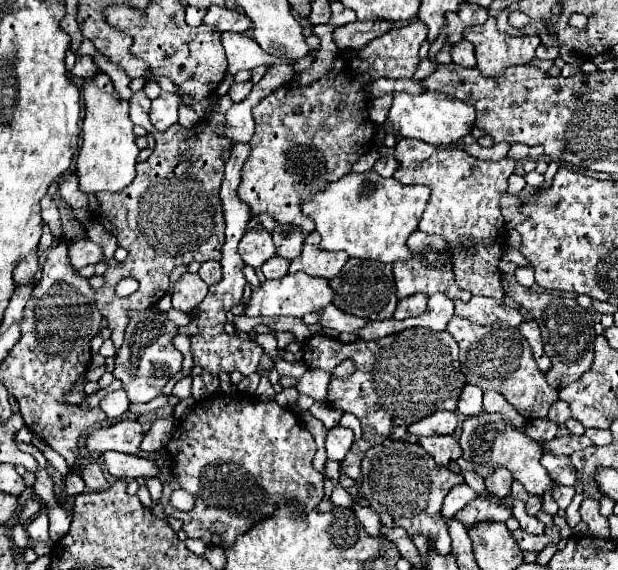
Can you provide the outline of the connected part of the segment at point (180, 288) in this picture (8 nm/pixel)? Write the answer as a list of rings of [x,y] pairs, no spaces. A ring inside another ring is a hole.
[[[183,274],[173,290],[173,308],[189,314],[203,302],[207,296],[207,284],[199,278],[199,274]]]

